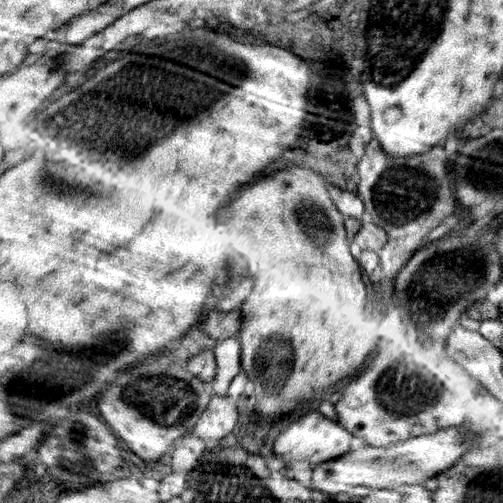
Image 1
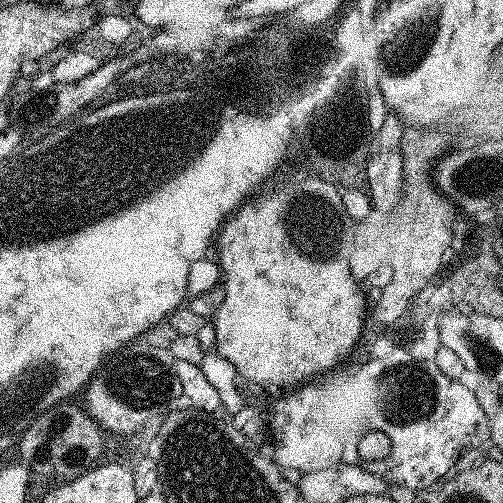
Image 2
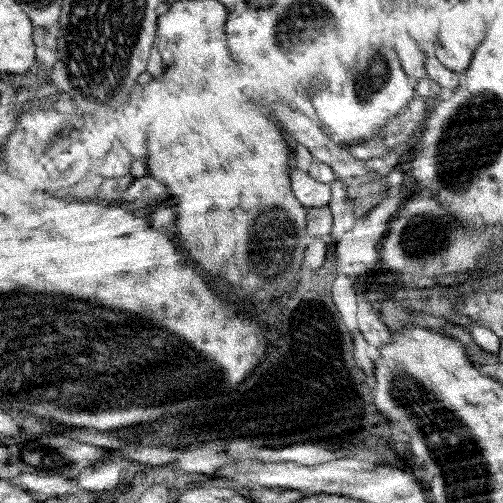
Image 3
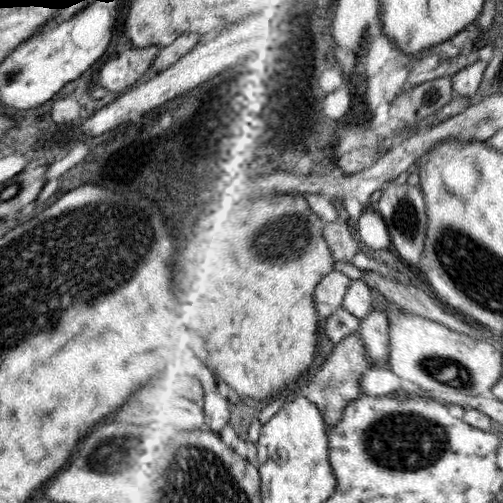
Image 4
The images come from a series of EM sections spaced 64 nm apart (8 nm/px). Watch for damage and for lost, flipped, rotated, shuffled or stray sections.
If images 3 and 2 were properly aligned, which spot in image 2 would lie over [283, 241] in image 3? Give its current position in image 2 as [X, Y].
[323, 216]

